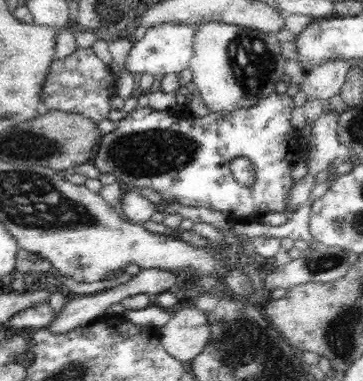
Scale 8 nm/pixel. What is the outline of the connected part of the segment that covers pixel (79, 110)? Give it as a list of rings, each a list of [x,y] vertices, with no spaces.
[[[77,47],[69,56],[52,62],[42,86],[42,110],[81,114],[101,123],[111,111],[109,103],[112,96],[116,95],[116,86],[115,73],[95,55],[91,47]]]

